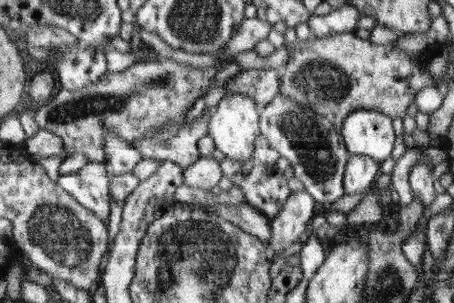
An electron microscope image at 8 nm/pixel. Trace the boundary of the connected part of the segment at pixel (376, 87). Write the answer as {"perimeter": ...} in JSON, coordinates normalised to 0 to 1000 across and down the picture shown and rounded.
{"perimeter":[[[749,106],[725,122],[685,112],[676,132],[652,129],[648,145],[630,145],[630,165],[634,205],[621,248],[617,244],[617,307],[670,347],[683,347],[700,376],[725,389],[744,439],[751,439],[751,403],[762,380],[789,360],[839,366],[841,376],[859,376],[859,389],[885,389],[894,356],[912,330],[912,304],[938,284],[956,287],[938,205],[963,175],[960,149],[916,175],[890,175],[885,162],[868,155],[868,145],[826,145],[784,122],[780,109]]]}

